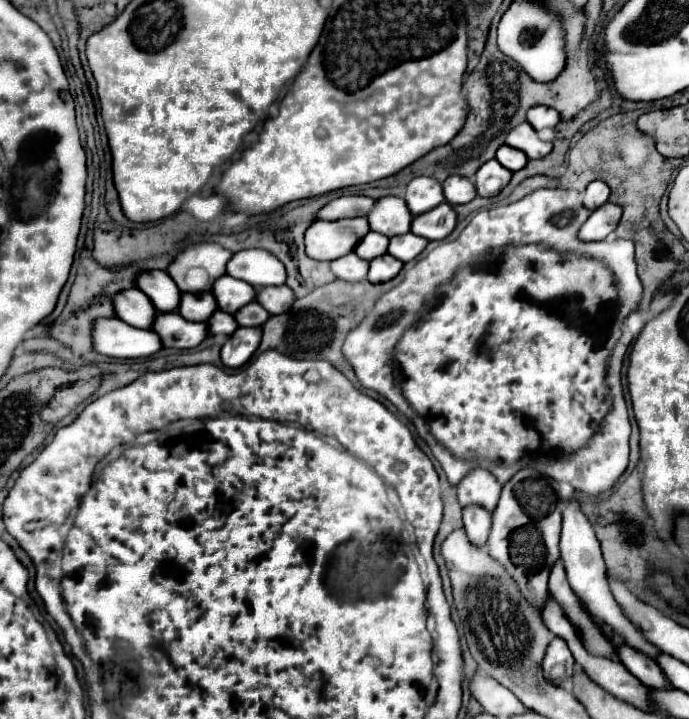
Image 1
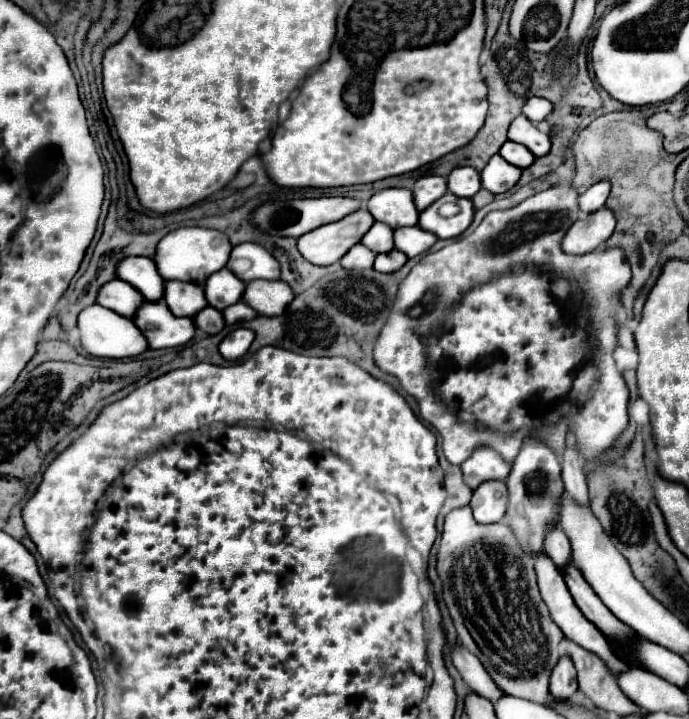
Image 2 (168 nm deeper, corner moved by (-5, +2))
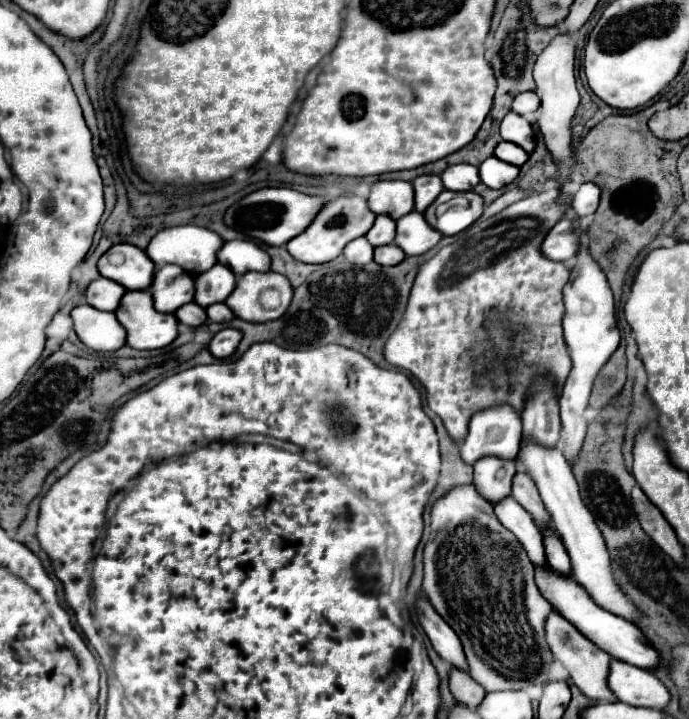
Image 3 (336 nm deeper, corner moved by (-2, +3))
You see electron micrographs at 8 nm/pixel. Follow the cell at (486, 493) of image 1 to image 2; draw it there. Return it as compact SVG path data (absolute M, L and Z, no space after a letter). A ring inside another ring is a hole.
M478 446L472 456L462 462L466 484L474 490L486 480L504 480L510 474L510 464L490 446Z

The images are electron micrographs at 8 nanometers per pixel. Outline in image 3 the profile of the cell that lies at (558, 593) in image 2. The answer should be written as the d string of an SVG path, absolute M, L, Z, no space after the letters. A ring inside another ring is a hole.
M507 497L501 503L497 503L495 505L495 515L519 539L519 543L525 547L531 563L535 567L547 567L543 535L535 527L531 515L527 515L527 511L523 511L523 507L519 507L519 503L515 503L513 497Z

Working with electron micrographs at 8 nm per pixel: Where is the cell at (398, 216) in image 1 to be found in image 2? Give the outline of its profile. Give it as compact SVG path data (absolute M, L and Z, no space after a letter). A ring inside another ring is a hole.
M386 188L376 192L368 200L368 212L374 220L384 222L394 230L418 224L418 210L408 188Z

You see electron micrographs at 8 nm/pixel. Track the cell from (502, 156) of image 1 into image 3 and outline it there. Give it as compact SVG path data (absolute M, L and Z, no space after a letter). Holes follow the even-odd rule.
M501 141L501 143L497 145L497 149L495 149L495 155L497 155L501 161L511 163L511 165L515 165L515 167L521 167L521 165L529 159L529 155L527 155L519 145L509 143L509 141Z

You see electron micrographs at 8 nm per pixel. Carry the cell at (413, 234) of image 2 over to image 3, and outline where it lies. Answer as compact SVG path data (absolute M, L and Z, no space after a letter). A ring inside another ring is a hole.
M411 211L403 219L397 221L395 245L405 251L405 255L423 255L431 247L439 243L443 235L429 227L425 217L417 211Z

